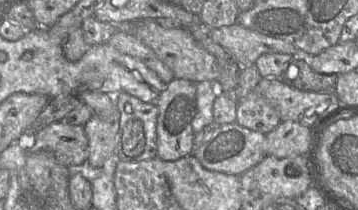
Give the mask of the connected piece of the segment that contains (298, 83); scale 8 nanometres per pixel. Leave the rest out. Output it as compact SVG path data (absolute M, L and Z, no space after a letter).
M294 55L280 75L280 80L301 91L316 93L335 93L337 76L340 74L321 74L314 71L308 64L308 57Z

